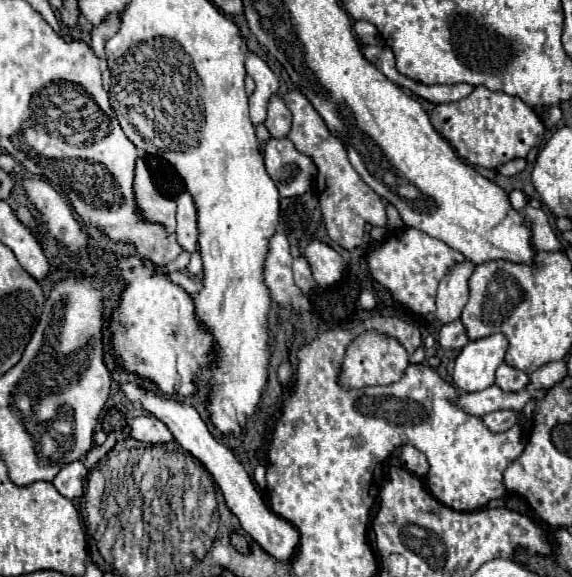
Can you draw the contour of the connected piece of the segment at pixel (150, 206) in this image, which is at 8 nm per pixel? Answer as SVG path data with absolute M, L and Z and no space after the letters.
M142 158L136 160L136 178L134 178L134 192L136 192L136 204L142 210L146 220L154 220L164 224L170 232L176 228L176 202L162 196L152 176L144 164Z

